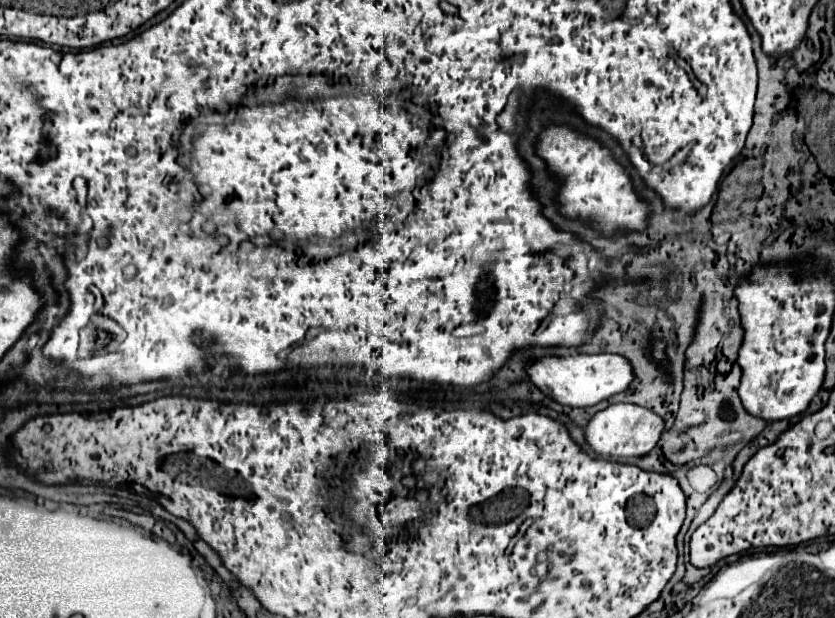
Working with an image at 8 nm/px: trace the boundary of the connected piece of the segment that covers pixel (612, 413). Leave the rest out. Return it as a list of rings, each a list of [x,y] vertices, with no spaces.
[[[618,403],[606,407],[604,411],[598,411],[590,419],[590,423],[586,425],[586,439],[592,445],[592,449],[602,457],[634,457],[650,453],[660,441],[662,431],[664,431],[664,419],[652,413],[650,409]]]

